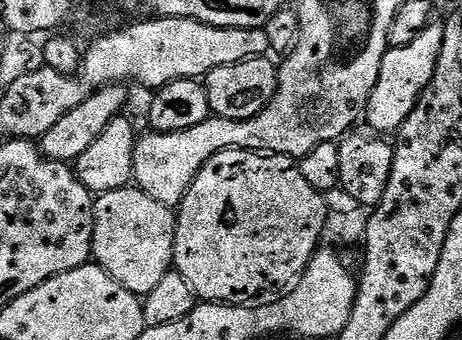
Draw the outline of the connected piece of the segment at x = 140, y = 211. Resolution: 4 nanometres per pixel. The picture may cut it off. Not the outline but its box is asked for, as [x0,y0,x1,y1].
[92,189,169,295]

